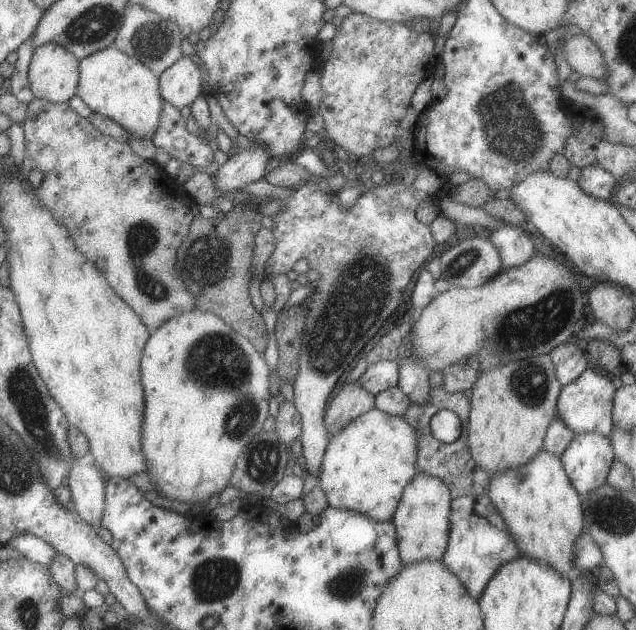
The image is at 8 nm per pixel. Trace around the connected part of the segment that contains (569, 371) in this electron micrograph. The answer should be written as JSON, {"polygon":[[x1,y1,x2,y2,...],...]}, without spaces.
{"polygon":[[565,342,555,347,549,354,562,386,575,381,589,365,585,352,581,351,577,344]]}

